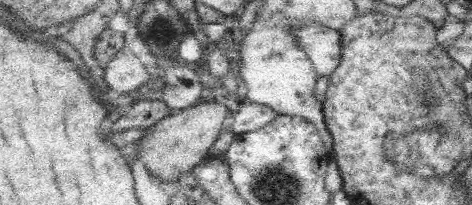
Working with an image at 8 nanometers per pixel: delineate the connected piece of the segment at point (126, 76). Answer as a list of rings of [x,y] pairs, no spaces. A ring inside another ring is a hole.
[[[128,36],[125,46],[105,65],[104,78],[111,89],[110,95],[120,93],[132,95],[147,88],[149,71],[133,53],[130,43],[131,37]]]

